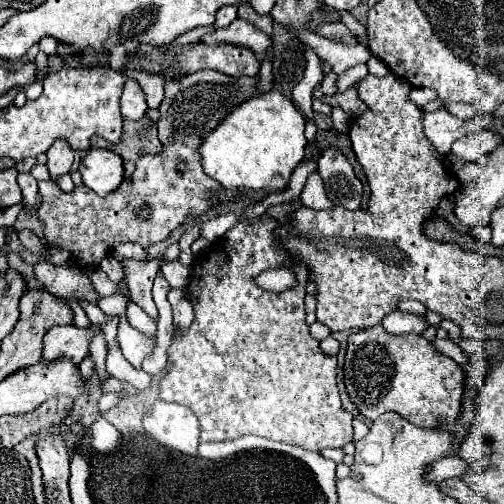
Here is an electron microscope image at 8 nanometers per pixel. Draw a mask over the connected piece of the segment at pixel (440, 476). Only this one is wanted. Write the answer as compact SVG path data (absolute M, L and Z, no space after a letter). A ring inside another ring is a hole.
M458 454L454 456L444 456L444 460L438 460L432 464L430 470L430 478L436 482L442 482L446 478L454 478L454 476L462 476L468 470L468 462L462 460Z

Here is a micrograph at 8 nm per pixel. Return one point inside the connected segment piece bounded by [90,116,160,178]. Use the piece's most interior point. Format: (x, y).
(139, 138)

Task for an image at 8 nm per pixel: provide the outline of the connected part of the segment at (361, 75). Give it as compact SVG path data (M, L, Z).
M366 64L352 66L352 68L348 68L344 74L338 76L338 80L336 80L336 90L338 90L338 92L346 92L348 88L356 88L356 86L360 84L360 80L364 80L366 76L368 76Z

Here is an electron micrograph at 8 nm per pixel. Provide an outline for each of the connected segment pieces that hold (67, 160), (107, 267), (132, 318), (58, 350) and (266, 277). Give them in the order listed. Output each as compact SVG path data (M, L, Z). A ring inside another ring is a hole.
M64 138L56 140L52 144L52 148L46 152L46 156L48 156L46 166L50 170L52 180L56 180L56 176L60 176L60 174L68 174L70 172L72 162L74 162L74 150L70 148L70 144Z
M106 256L104 262L100 262L100 268L118 284L118 282L124 282L124 270L120 266L118 260L114 260L112 256Z
M128 302L126 318L128 318L130 326L134 326L136 330L140 330L140 332L144 332L148 336L152 336L156 332L156 322L140 306L136 306L134 302Z
M90 324L88 328L56 326L44 336L42 360L50 362L50 360L56 360L60 356L68 356L76 364L80 364L82 358L88 354L92 338L100 332L102 332L100 324Z
M266 270L262 272L256 282L266 288L266 290L286 290L286 288L292 288L296 284L296 278L294 274L290 274L290 270Z

